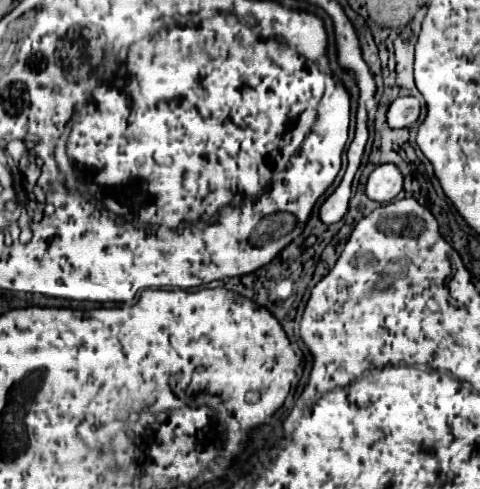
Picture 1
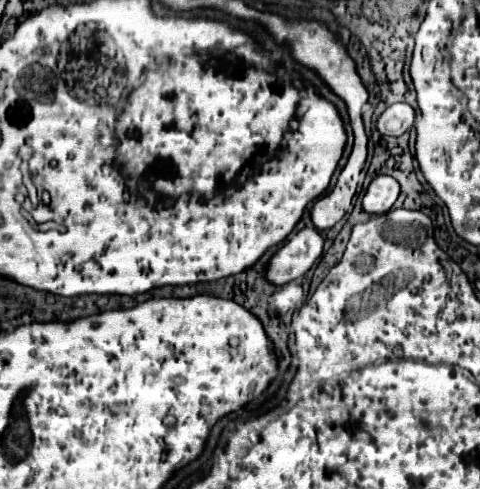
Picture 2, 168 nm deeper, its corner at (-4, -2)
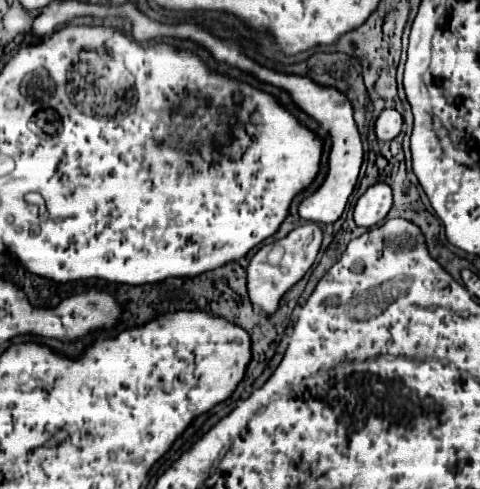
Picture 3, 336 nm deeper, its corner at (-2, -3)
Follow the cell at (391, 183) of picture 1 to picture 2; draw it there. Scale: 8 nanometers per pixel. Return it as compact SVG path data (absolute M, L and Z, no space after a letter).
M378 175L368 185L368 191L364 195L362 207L368 213L380 215L380 213L386 213L394 205L398 195L400 195L400 183L390 175Z

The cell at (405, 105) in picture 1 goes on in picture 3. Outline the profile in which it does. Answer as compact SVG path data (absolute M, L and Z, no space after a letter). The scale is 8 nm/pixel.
M384 110L374 126L378 140L394 140L402 130L402 114L396 110Z

